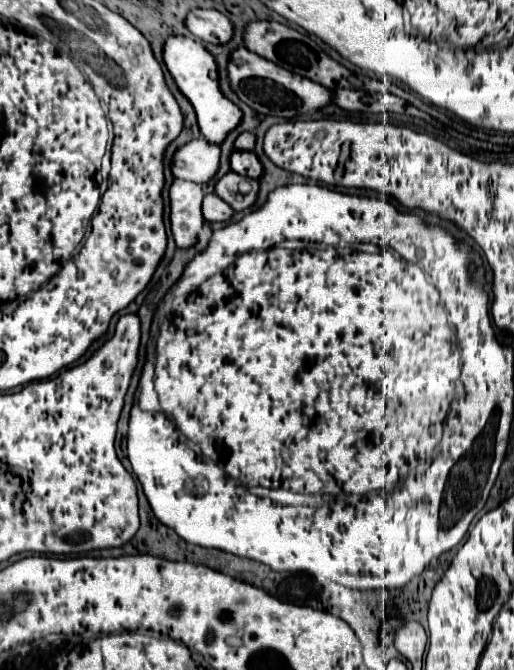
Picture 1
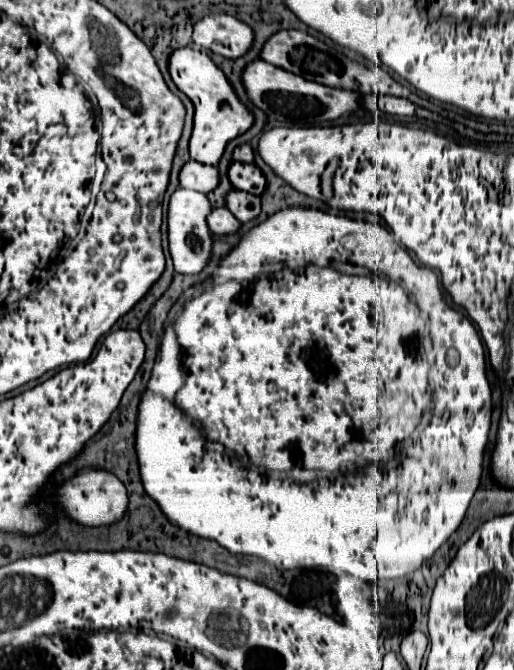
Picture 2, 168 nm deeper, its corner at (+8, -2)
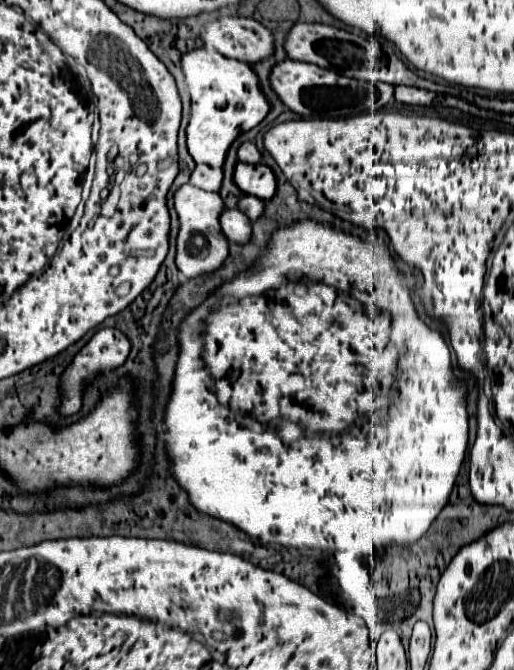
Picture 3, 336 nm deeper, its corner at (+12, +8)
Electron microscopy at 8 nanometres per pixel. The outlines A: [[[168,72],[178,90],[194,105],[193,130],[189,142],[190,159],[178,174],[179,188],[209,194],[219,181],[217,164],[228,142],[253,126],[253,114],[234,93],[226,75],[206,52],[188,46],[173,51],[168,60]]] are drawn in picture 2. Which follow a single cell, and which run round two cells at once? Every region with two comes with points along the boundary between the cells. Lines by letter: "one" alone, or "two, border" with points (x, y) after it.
A: two, border (190, 159), (193, 158), (216, 166)

